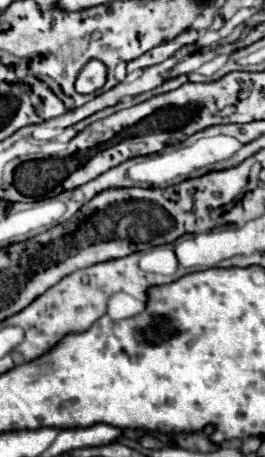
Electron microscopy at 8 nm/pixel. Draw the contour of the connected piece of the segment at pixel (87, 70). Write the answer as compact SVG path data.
M89 60L83 70L79 72L77 76L77 82L75 82L75 90L79 94L91 94L99 88L103 88L105 84L105 78L107 78L107 68L101 60Z

